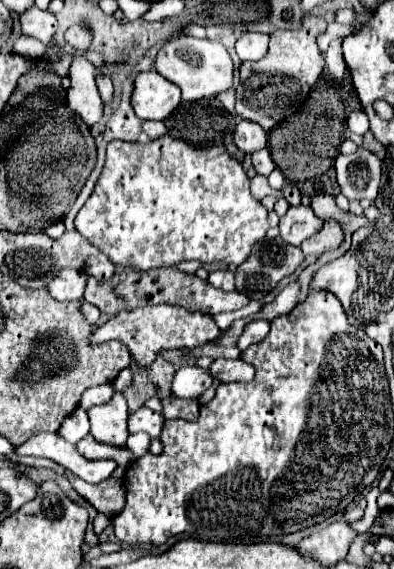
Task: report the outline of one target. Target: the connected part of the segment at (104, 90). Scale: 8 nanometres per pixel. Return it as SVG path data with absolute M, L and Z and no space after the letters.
M98 71L98 73L96 73L96 85L98 85L98 89L100 89L102 101L104 101L104 103L110 103L110 99L112 99L112 79L110 79L110 75Z

